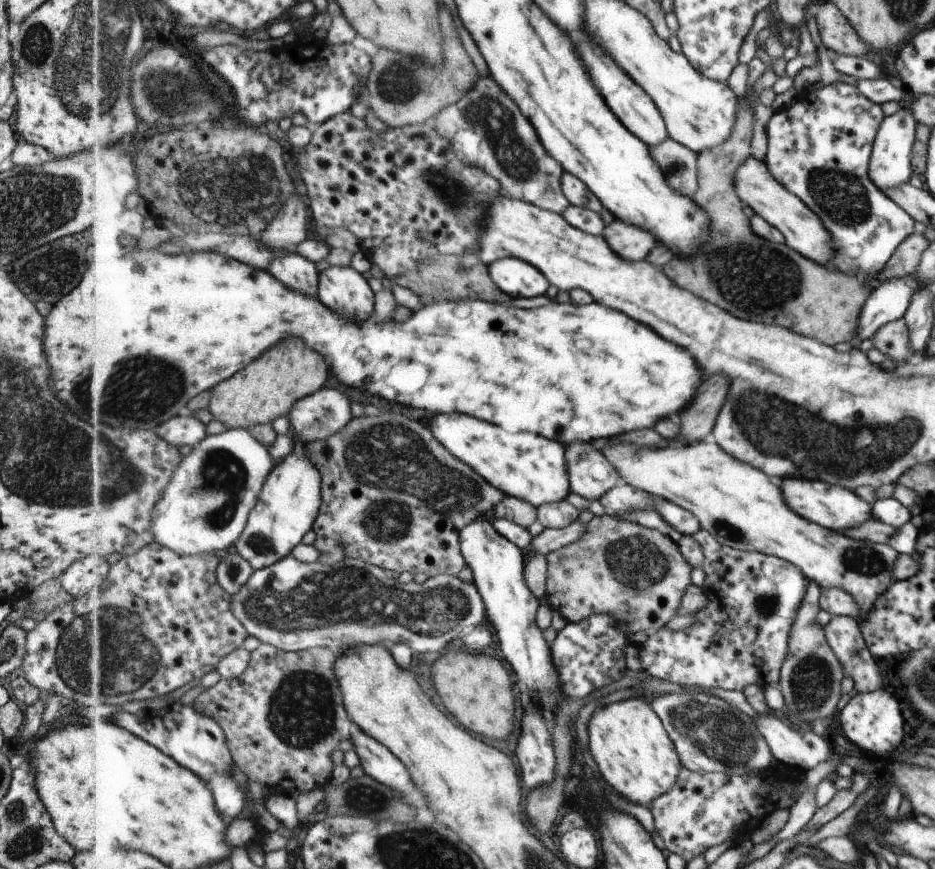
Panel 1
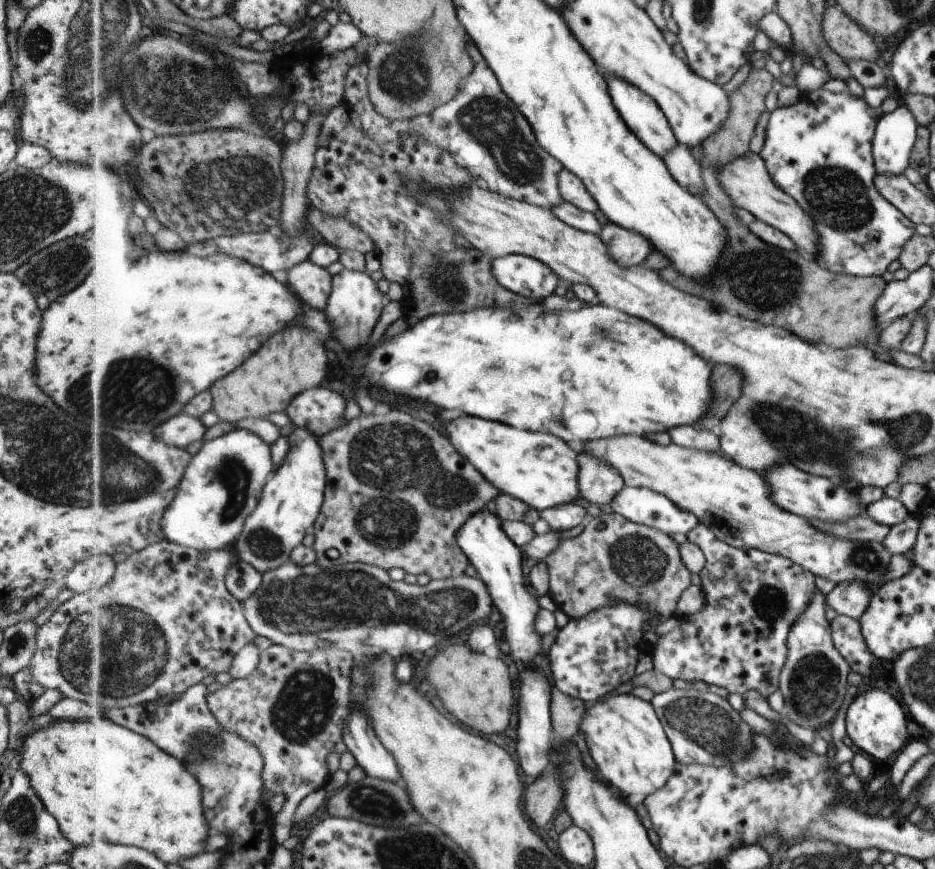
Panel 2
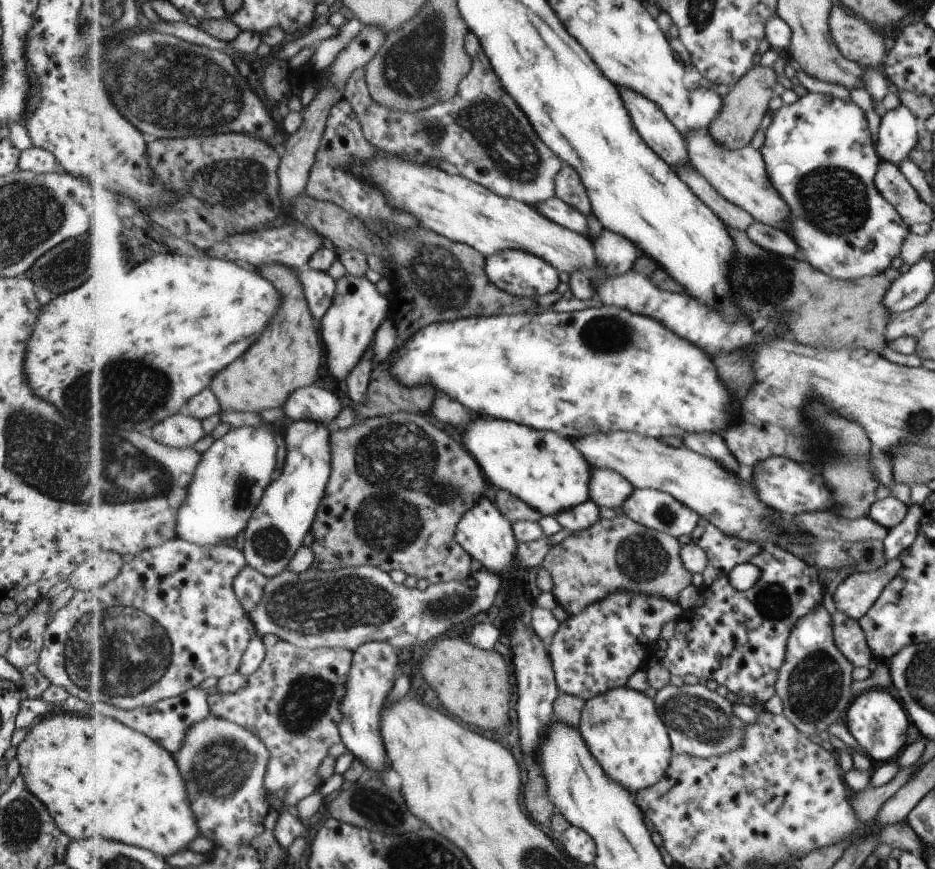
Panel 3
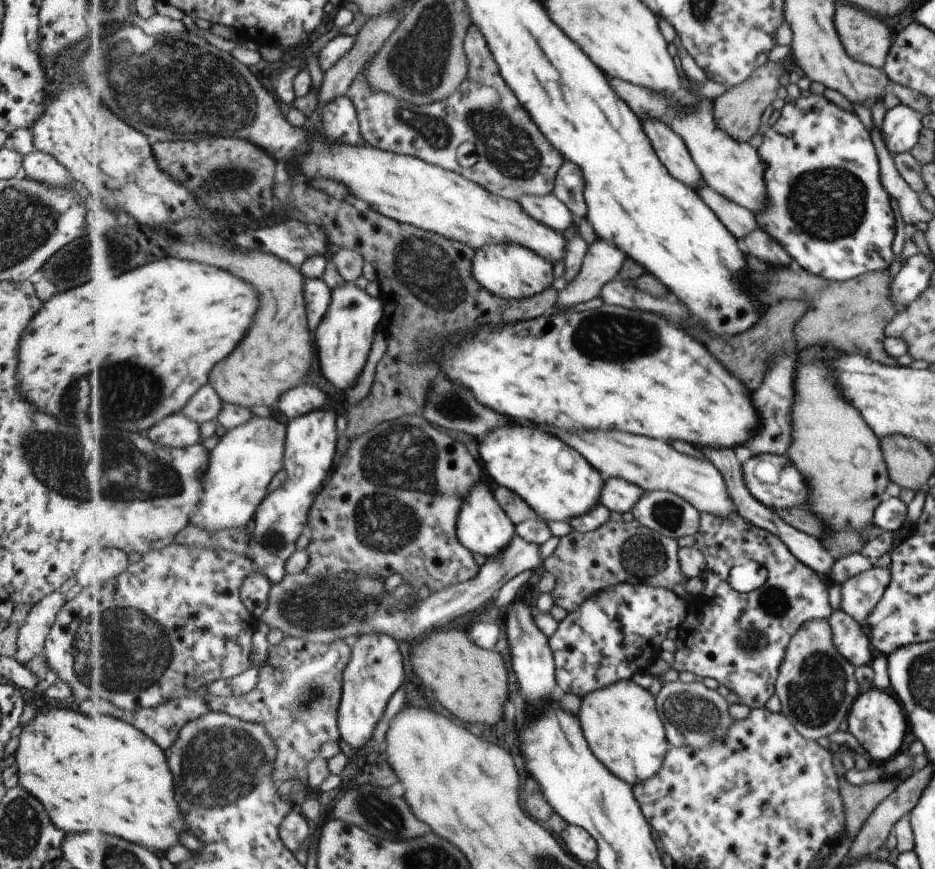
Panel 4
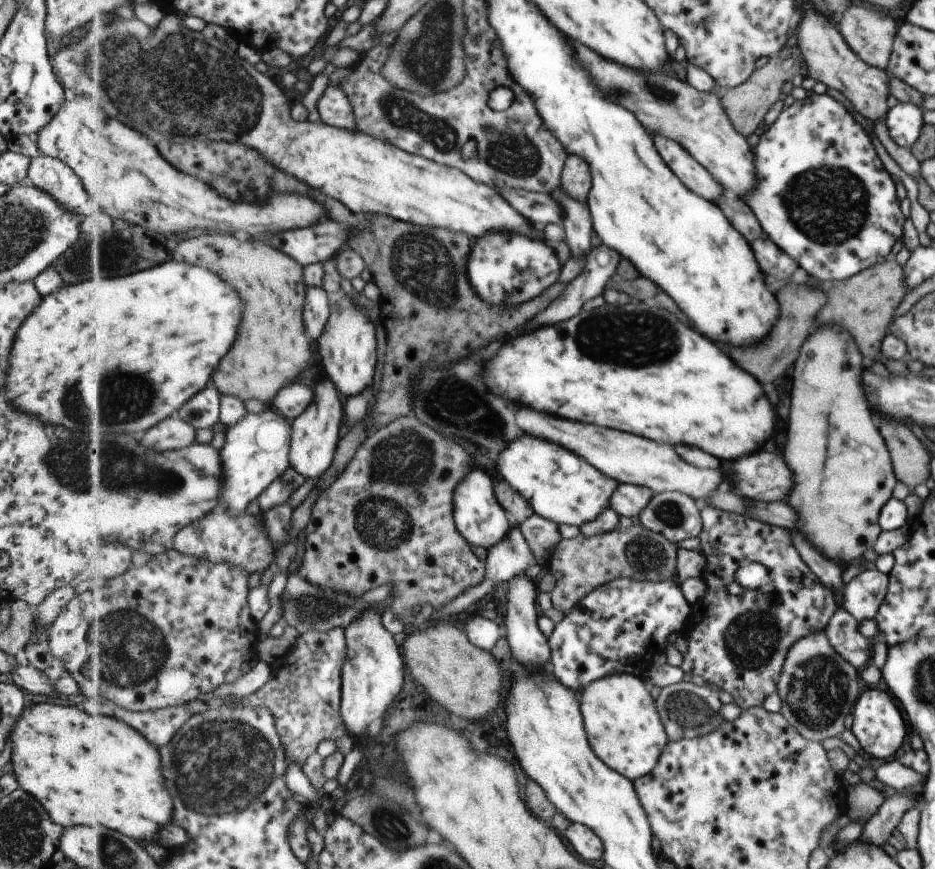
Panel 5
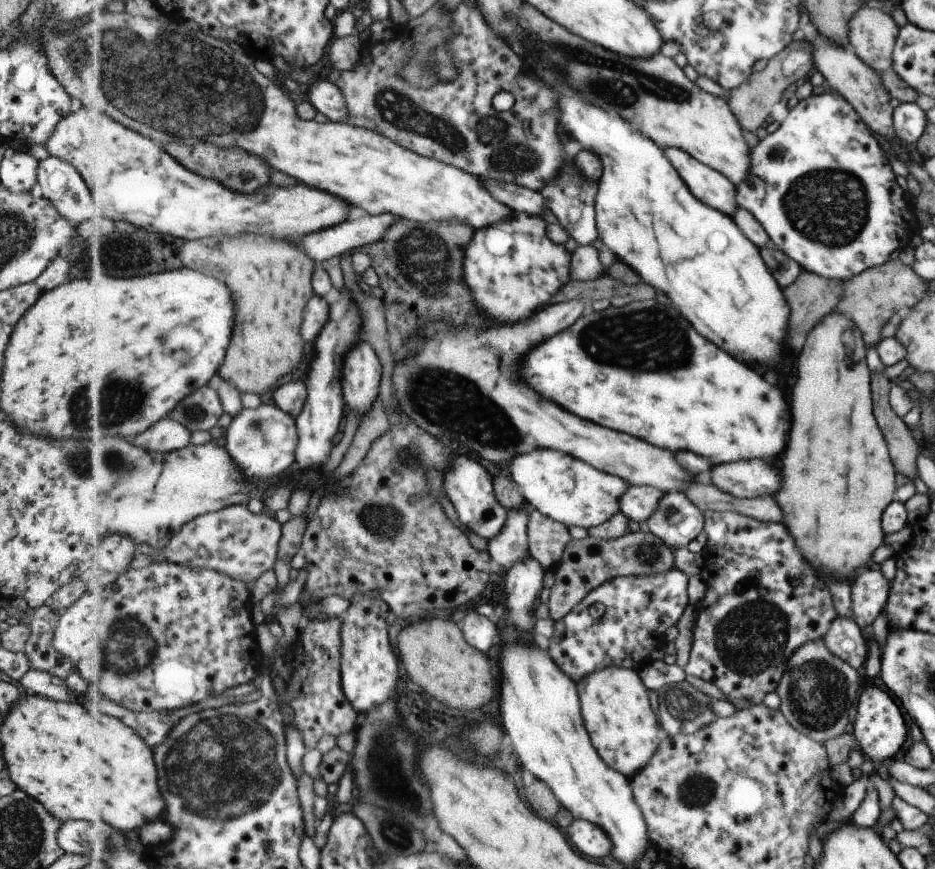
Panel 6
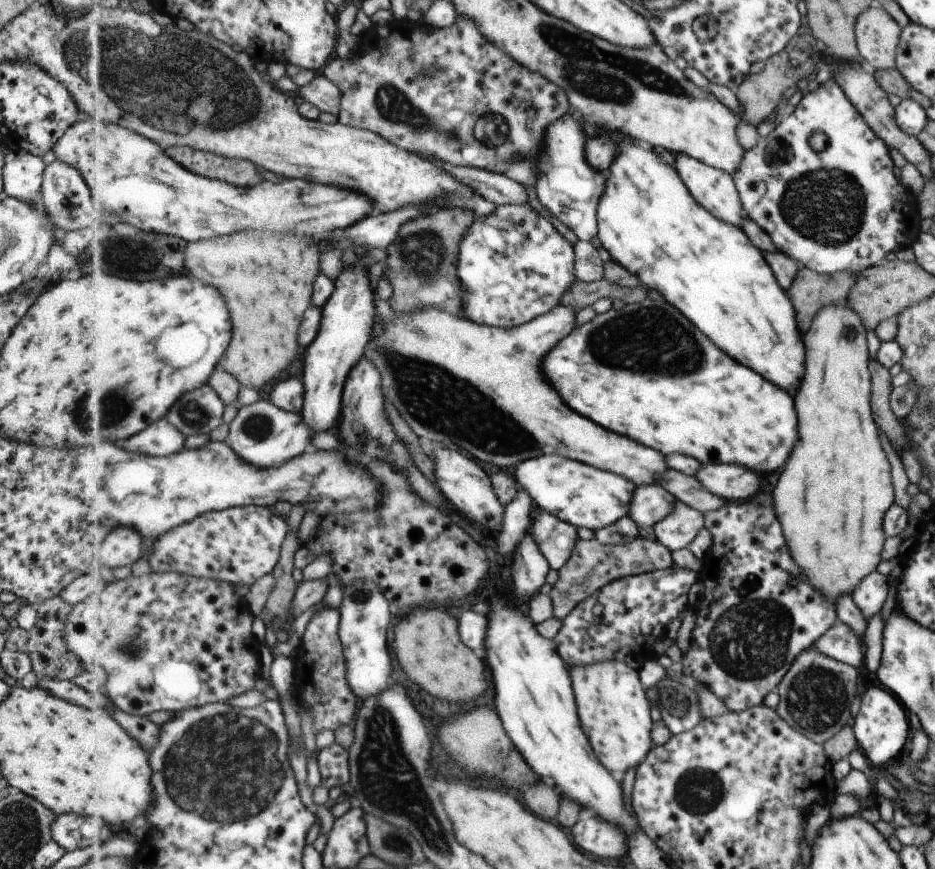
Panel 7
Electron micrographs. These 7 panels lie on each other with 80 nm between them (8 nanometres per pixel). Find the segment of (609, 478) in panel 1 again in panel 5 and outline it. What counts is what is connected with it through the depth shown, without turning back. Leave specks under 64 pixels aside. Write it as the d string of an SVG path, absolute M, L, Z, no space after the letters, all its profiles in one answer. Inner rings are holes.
M621 482L619 488L611 497L611 508L626 517L639 517L655 495L656 492L648 486Z

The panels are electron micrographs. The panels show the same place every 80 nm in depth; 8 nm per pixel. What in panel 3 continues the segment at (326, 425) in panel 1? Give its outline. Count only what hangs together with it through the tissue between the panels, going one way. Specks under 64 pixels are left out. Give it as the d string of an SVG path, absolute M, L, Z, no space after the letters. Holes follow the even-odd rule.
M313 384L309 388L301 388L299 392L290 394L283 408L289 422L316 420L332 425L344 407L331 390Z

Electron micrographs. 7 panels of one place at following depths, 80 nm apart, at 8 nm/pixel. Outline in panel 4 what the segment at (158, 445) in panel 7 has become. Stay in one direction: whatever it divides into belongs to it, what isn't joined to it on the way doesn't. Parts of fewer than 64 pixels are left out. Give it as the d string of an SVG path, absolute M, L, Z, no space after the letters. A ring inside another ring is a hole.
M183 413L168 416L149 430L149 440L163 447L185 448L202 441L200 424Z

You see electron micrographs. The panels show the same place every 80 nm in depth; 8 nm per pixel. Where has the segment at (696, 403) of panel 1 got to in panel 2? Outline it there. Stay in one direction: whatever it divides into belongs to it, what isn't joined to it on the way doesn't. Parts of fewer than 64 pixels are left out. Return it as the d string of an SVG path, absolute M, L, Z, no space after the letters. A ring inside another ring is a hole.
M719 364L715 368L715 404L709 412L709 416L703 416L696 427L707 432L716 432L727 416L727 412L733 408L733 404L743 394L743 374L737 368L727 368L727 364Z

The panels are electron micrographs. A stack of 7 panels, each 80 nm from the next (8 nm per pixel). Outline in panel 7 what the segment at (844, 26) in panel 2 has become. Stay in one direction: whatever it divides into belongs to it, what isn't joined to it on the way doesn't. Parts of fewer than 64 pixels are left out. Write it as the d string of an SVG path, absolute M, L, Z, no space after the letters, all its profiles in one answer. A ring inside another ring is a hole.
M871 6L860 13L854 24L854 39L868 69L893 69L896 66L893 58L896 58L899 32L902 30L881 6Z

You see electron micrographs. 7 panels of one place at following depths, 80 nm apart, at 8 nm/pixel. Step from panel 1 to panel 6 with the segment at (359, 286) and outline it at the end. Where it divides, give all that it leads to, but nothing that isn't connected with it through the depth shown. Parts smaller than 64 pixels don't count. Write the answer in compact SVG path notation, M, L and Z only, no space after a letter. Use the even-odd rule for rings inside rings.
M360 339L358 345L351 349L351 352L348 352L348 355L344 358L342 385L347 409L352 409L362 415L361 419L369 414L373 404L377 402L381 378L383 378L383 368L381 368L379 356L371 348L371 344Z

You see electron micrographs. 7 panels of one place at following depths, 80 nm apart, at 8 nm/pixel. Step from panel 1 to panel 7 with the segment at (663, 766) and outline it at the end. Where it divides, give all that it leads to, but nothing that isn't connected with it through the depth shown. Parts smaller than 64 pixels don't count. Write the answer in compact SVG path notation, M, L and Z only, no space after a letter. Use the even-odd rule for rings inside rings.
M606 660L586 665L579 663L571 667L575 694L579 700L579 718L587 732L595 754L611 772L626 772L638 766L651 750L652 704L646 688L639 680L639 671L620 660Z

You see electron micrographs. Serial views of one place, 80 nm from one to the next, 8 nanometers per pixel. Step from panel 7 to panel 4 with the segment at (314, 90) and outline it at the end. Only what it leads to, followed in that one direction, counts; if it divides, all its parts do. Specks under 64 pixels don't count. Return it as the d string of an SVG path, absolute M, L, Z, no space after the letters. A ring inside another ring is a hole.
M341 95L325 105L321 116L325 138L330 143L365 143L357 114L354 102L347 95Z

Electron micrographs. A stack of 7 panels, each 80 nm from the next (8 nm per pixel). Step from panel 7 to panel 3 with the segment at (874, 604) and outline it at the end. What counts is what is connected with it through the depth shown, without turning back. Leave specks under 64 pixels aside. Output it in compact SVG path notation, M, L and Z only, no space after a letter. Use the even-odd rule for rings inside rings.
M895 558L875 570L850 574L832 593L836 610L853 620L861 619L898 574L899 567L900 562Z

